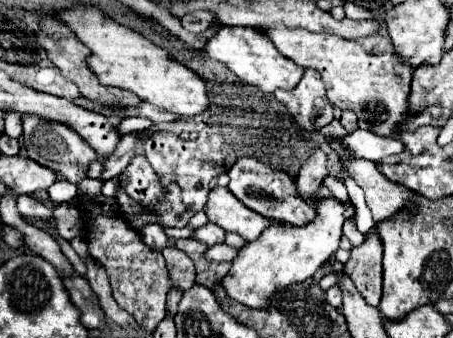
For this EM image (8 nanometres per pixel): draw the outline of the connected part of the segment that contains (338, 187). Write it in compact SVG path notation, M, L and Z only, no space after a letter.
M327 176L323 184L333 192L333 196L335 196L339 202L341 202L341 200L343 200L343 202L347 202L347 198L349 198L349 196L347 196L345 184L343 184L339 178L335 178L335 176Z

